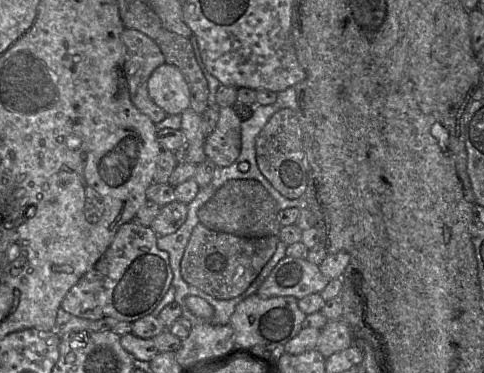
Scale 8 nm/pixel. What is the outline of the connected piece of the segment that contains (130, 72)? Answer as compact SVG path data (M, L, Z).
M125 27L122 39L126 45L125 75L131 100L157 124L168 114L151 99L148 80L153 71L165 63L165 57L157 43L139 30Z

